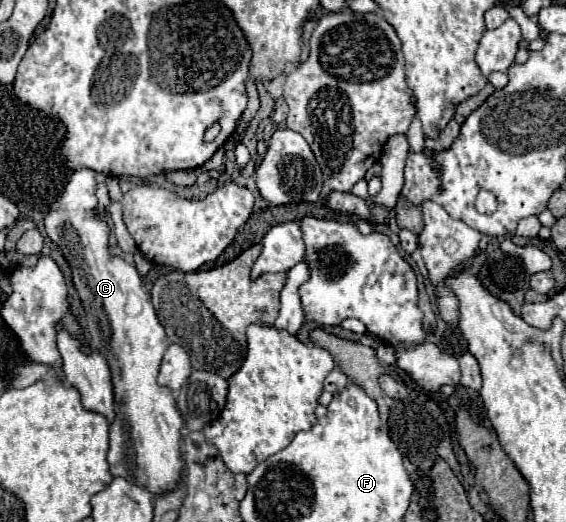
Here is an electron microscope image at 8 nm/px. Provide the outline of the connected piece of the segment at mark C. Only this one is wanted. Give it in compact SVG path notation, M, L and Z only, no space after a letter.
M81 168L73 172L63 196L51 206L45 218L45 230L59 244L73 270L73 282L85 308L83 326L89 330L89 340L111 366L117 416L109 432L109 470L113 476L129 478L153 494L173 490L181 480L185 464L179 432L183 418L175 406L173 392L157 386L159 364L169 340L135 266L107 252L109 228L107 222L97 218L93 170Z

